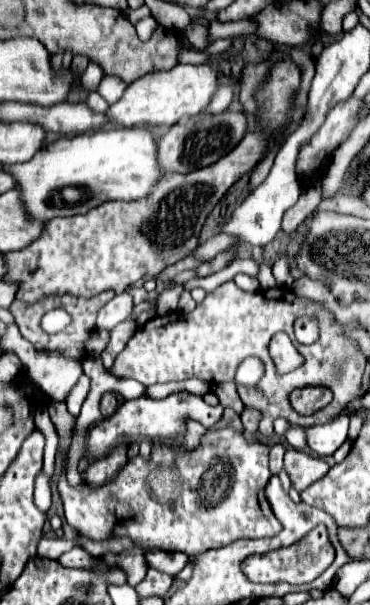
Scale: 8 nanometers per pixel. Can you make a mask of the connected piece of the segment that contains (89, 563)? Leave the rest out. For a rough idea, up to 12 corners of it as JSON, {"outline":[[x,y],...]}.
{"outline":[[82,546],[60,556],[66,568],[92,570],[104,574],[110,570],[106,562],[88,554]]}

